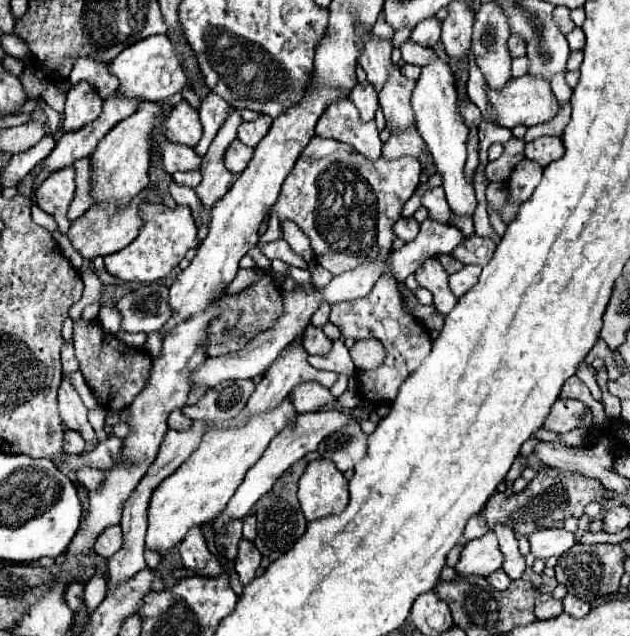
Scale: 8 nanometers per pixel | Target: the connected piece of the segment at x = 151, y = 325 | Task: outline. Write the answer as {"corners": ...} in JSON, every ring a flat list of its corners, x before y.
{"corners":[[154,282,128,292,118,300,122,312,122,330,126,332,162,332,164,324,172,316,168,286]]}

